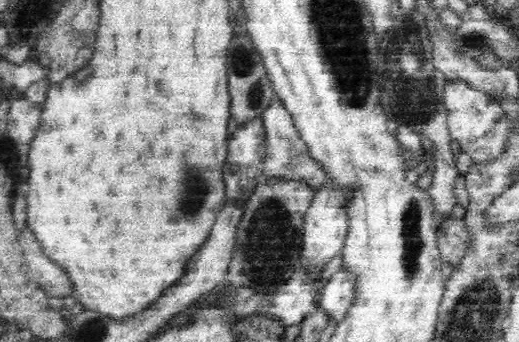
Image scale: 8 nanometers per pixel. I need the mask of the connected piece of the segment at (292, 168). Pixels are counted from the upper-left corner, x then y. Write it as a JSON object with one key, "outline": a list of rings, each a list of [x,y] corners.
{"outline":[[[270,94],[268,104],[260,113],[259,119],[265,132],[265,143],[267,144],[264,174],[284,175],[284,177],[288,177],[286,178],[287,182],[302,181],[313,191],[313,195],[322,192],[322,188],[326,184],[322,169],[310,159],[308,147],[298,138],[298,131],[292,122],[292,117],[276,95]]]}

